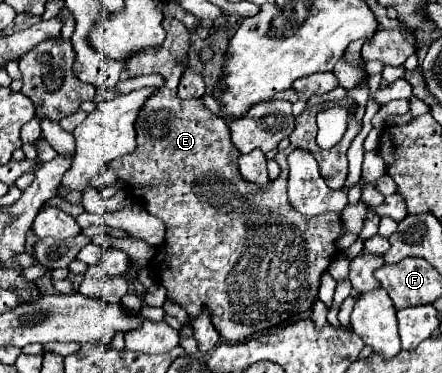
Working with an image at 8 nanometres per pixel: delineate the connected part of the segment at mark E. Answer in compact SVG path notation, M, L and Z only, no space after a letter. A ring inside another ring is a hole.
M165 19L167 37L159 49L145 49L143 53L133 55L127 61L129 75L147 75L161 73L165 77L165 87L161 87L141 109L135 129L137 129L137 149L131 155L123 155L111 161L115 175L127 181L131 195L143 199L143 205L149 213L163 219L167 233L163 245L157 247L149 269L157 277L157 281L167 289L167 297L179 303L191 319L195 319L203 307L211 311L213 325L227 341L243 341L249 335L275 327L289 317L305 313L317 301L319 277L327 271L329 263L335 259L337 249L335 241L345 233L340 213L323 213L316 218L307 219L297 213L287 199L287 155L295 149L307 149L316 156L319 171L331 189L341 189L347 179L347 149L355 135L361 131L361 123L355 117L349 119L349 129L339 141L339 145L331 149L321 149L315 143L317 123L315 115L325 105L315 105L305 109L295 119L295 129L289 135L291 145L277 153L277 163L281 167L281 175L277 181L271 181L265 189L255 189L251 183L241 179L239 173L239 151L231 143L229 127L223 117L211 113L201 99L179 99L177 85L183 73L183 67L177 61L187 59L189 51L189 29L177 19Z

